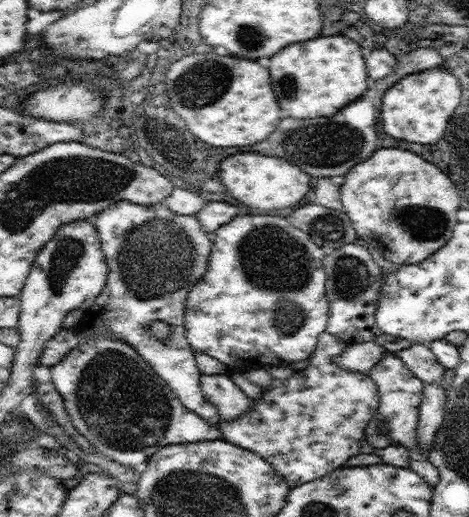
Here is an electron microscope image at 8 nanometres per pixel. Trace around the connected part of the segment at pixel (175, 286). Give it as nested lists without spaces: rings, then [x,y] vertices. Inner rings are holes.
[[[119,202],[115,205],[111,205],[104,211],[101,211],[95,219],[93,220],[94,225],[97,229],[99,240],[102,243],[102,250],[105,254],[105,260],[107,260],[107,266],[109,266],[109,274],[106,279],[105,287],[102,289],[102,292],[97,295],[95,301],[90,305],[89,309],[85,310],[85,316],[80,321],[80,324],[74,328],[74,330],[64,329],[61,327],[59,333],[55,335],[55,337],[51,337],[49,342],[45,344],[43,351],[41,352],[41,361],[40,365],[47,365],[50,368],[53,367],[58,361],[61,361],[63,357],[65,357],[72,349],[75,349],[80,343],[85,343],[91,335],[88,333],[91,332],[101,332],[101,334],[111,334],[111,336],[115,336],[115,338],[121,338],[123,342],[128,343],[135,351],[154,369],[159,377],[162,377],[167,385],[176,393],[177,399],[181,401],[181,403],[187,408],[193,410],[201,419],[205,419],[208,421],[209,425],[219,425],[220,424],[220,415],[217,411],[217,408],[211,404],[209,401],[203,397],[203,392],[201,391],[200,386],[200,375],[202,372],[197,367],[196,359],[194,356],[194,349],[190,346],[189,341],[187,341],[186,330],[185,330],[185,312],[186,312],[186,297],[190,292],[190,289],[195,285],[199,279],[205,275],[205,271],[207,271],[207,263],[208,258],[212,250],[212,235],[207,233],[207,231],[203,231],[201,229],[201,223],[199,223],[195,217],[195,215],[191,217],[180,216],[175,213],[171,213],[167,207],[163,203],[157,203],[155,205],[135,205],[129,202]],[[161,320],[163,323],[166,323],[171,327],[173,333],[165,339],[165,341],[159,341],[159,339],[155,339],[155,337],[151,337],[149,335],[149,331],[147,328],[151,326],[154,321]]]

